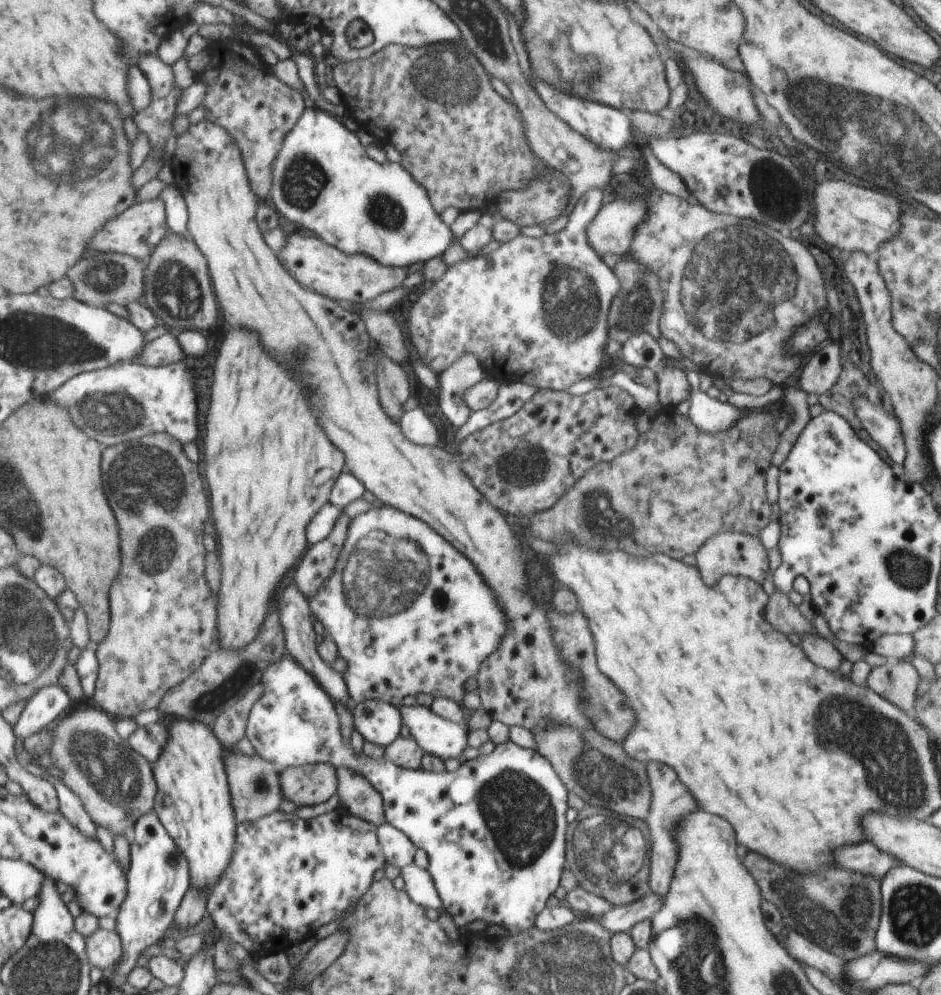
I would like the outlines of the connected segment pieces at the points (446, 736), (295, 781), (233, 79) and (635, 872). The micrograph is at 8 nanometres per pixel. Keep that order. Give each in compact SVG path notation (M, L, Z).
M415 703L400 707L405 727L426 754L433 754L442 761L461 756L467 746L467 736L459 724L443 720L427 707Z
M329 763L280 769L280 775L283 796L297 807L327 802L339 788L336 766Z
M232 38L219 41L210 45L212 53L211 64L207 66L203 75L203 84L207 84L207 94L203 104L206 114L205 121L211 121L221 125L237 142L245 168L248 168L248 175L253 190L258 194L262 201L268 201L273 188L273 164L280 155L285 144L285 138L289 132L297 126L301 116L305 114L307 107L301 92L285 84L269 67L258 57L257 50L243 40Z
M587 804L567 826L566 867L577 866L583 872L577 874L576 886L603 897L611 906L631 904L649 893L649 850L651 842L644 820L620 816L611 809Z

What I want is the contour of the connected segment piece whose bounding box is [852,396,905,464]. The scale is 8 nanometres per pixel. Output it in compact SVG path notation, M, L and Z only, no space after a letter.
M865 396L855 397L852 401L856 406L855 416L871 442L885 451L891 462L901 464L905 458L905 447L896 417L889 416L883 407L871 404Z

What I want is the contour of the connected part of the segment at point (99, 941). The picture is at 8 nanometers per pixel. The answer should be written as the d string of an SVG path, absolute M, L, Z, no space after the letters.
M99 928L93 936L85 937L87 941L87 956L92 968L107 970L120 962L124 955L121 935L115 930Z

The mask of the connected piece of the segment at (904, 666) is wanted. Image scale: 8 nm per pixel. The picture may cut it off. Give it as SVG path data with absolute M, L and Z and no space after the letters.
M909 659L888 661L870 668L865 685L897 708L907 712L912 710L915 703L917 684L921 679Z

